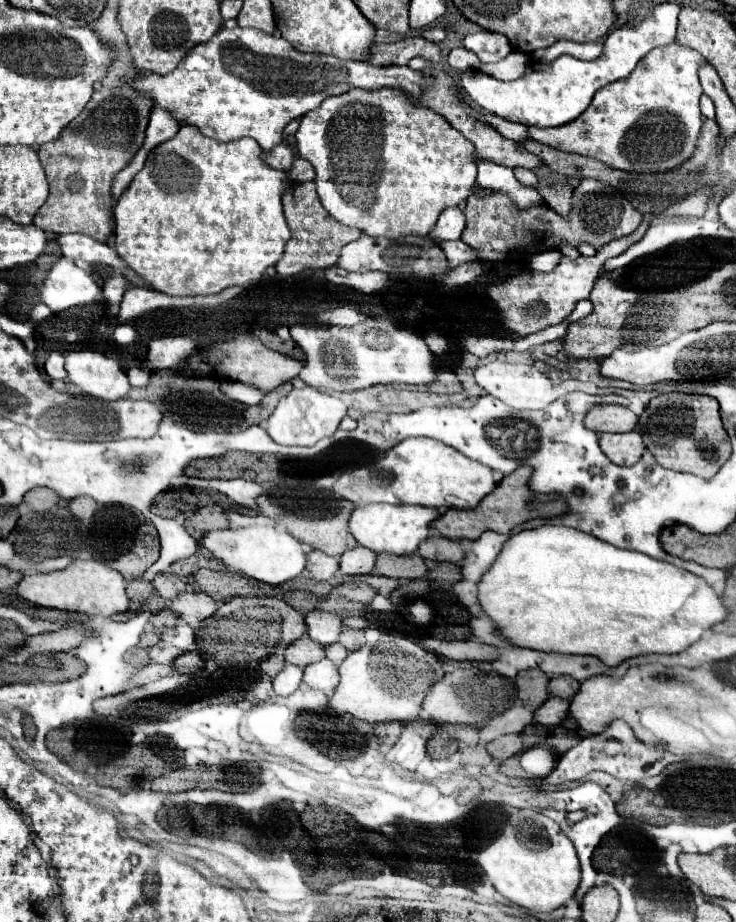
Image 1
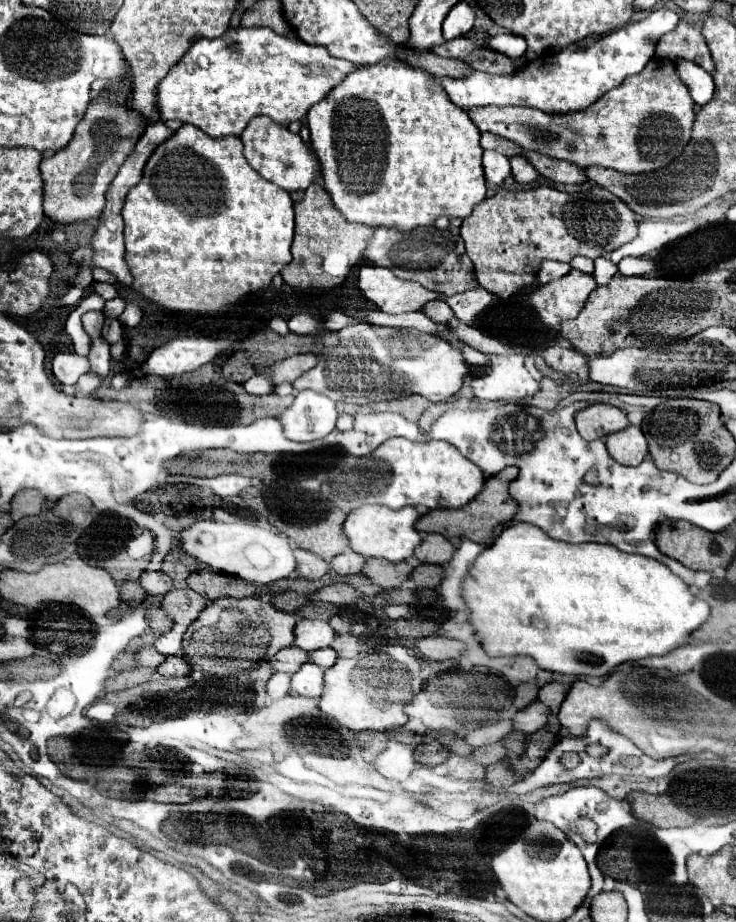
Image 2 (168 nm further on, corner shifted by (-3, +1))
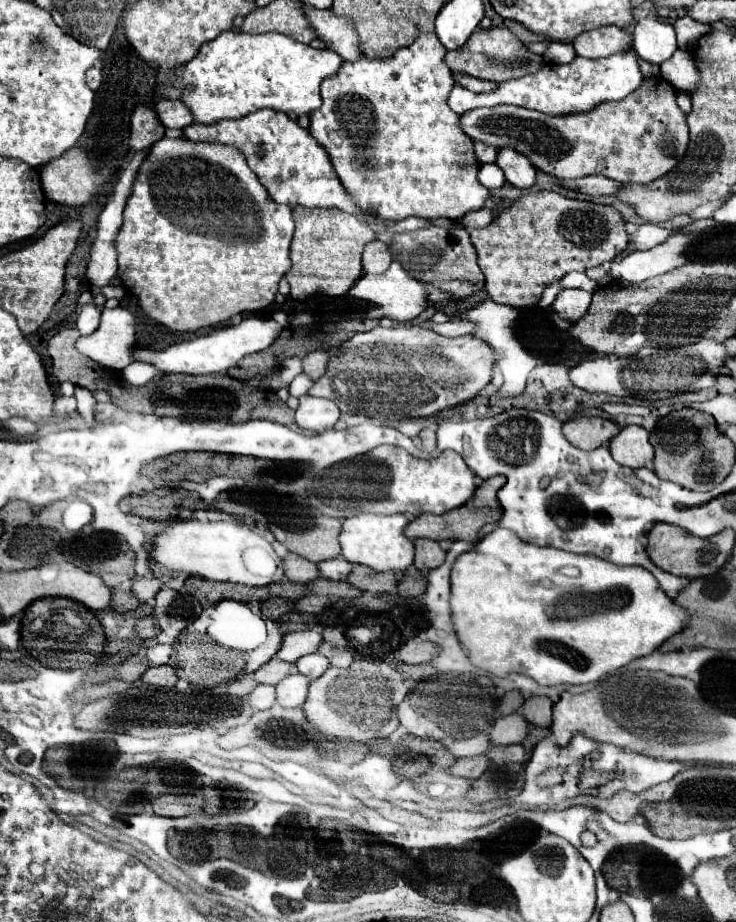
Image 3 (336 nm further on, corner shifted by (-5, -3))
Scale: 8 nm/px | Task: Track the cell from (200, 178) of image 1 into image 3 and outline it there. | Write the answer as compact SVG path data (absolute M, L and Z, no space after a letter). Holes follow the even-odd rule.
M163 137L159 143L155 143L147 155L147 159L143 161L143 165L139 167L139 173L135 177L135 183L133 183L133 193L131 197L127 199L127 205L125 205L125 211L123 211L123 227L117 235L117 241L115 241L115 247L117 247L117 253L119 253L119 277L123 281L123 285L139 299L139 305L141 309L155 321L159 321L161 325L169 327L171 331L197 331L201 327L213 327L221 321L227 321L231 315L235 313L245 313L245 311L259 311L259 309L265 309L273 303L275 299L275 293L277 293L277 285L281 281L281 277L291 269L291 259L289 259L289 243L293 239L293 231L295 231L295 223L293 223L293 215L291 215L291 207L289 205L281 205L281 203L275 203L267 189L259 183L257 175L247 167L247 161L243 159L243 153L233 147L233 145L221 145L221 143L211 143L211 141L191 141L191 139L185 139L185 137L179 137L179 139L169 139L169 137ZM221 205L223 213L219 213L219 217L225 221L225 227L231 227L231 231L223 233L223 231L213 231L215 227L215 215L217 211L211 209L211 207L217 207ZM175 223L205 223L205 233L197 233L197 231L187 231L185 227L181 225L175 225Z

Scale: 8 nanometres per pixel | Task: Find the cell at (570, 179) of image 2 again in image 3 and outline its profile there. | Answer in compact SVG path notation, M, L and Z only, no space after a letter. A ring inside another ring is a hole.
M589 175L589 177L579 177L579 179L559 179L559 183L567 189L575 189L589 195L615 195L617 189L621 187L619 181L611 181L601 175Z

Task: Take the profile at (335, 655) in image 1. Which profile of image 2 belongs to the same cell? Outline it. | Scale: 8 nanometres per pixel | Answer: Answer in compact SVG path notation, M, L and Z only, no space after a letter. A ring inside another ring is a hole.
M327 647L327 649L317 649L317 651L311 653L311 661L313 661L315 665L323 667L323 669L329 669L329 667L335 663L335 659L337 659L337 653L335 653L331 647Z

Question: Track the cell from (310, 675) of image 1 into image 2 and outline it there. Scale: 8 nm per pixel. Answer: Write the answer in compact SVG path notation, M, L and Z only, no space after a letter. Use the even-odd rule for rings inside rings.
M305 663L291 677L291 693L305 697L319 697L323 691L323 667L315 663Z

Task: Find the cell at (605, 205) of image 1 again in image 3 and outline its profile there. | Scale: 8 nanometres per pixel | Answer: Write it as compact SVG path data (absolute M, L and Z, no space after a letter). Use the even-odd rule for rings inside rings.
M537 191L515 199L487 227L473 229L469 235L477 251L477 263L485 275L485 291L489 299L517 309L537 305L545 285L549 285L553 279L559 279L569 271L585 271L601 263L611 263L629 245L625 219L615 207L567 199L555 191Z

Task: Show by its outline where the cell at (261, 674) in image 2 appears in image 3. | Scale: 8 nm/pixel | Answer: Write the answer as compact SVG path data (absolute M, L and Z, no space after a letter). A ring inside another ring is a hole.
M243 675L241 679L237 679L237 681L233 681L233 683L227 685L227 693L229 693L229 695L237 695L237 697L245 697L245 695L249 695L257 685L259 685L259 683L257 683L251 675Z

